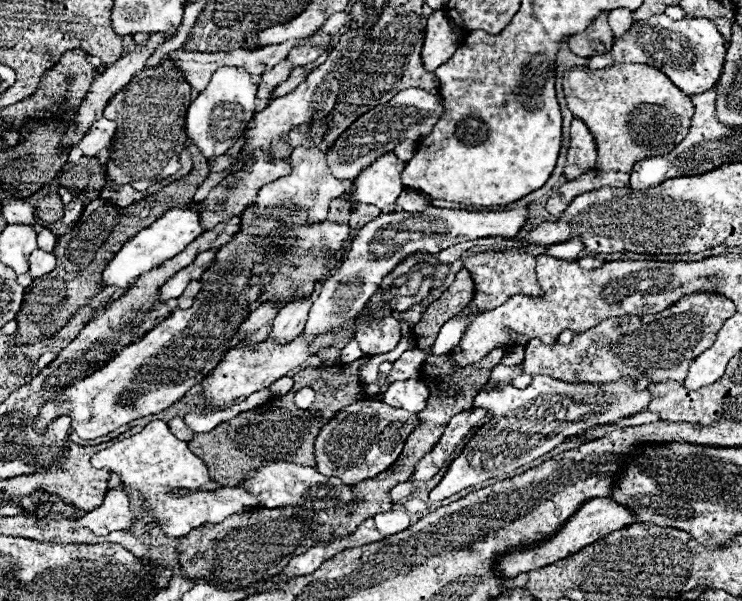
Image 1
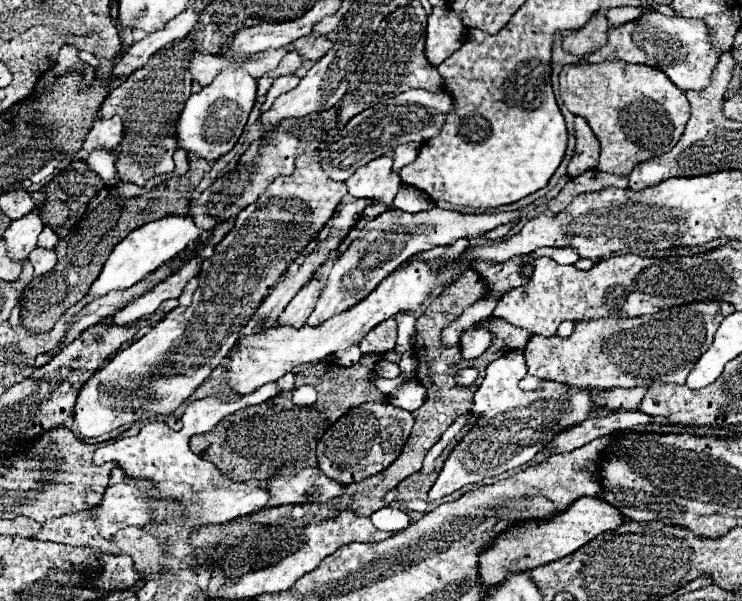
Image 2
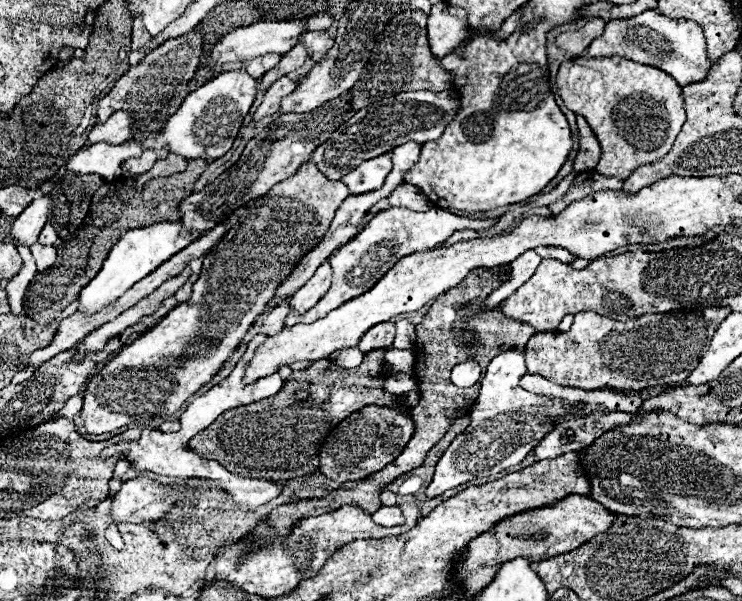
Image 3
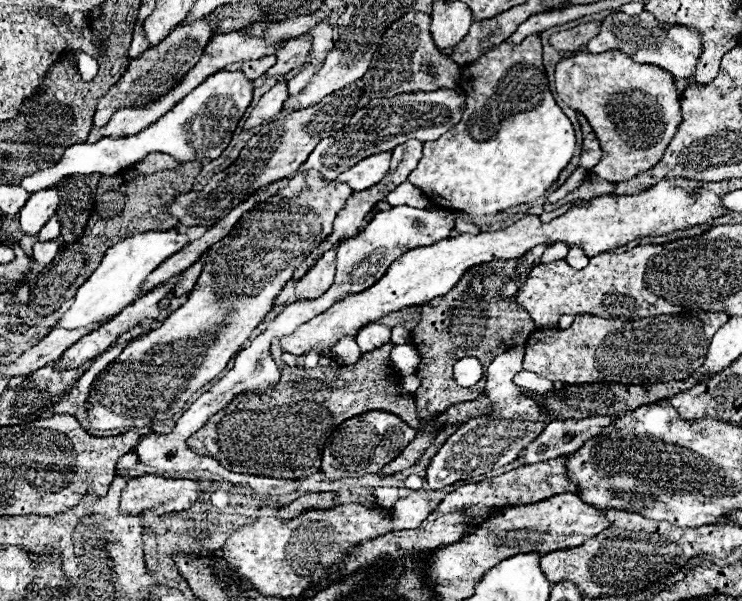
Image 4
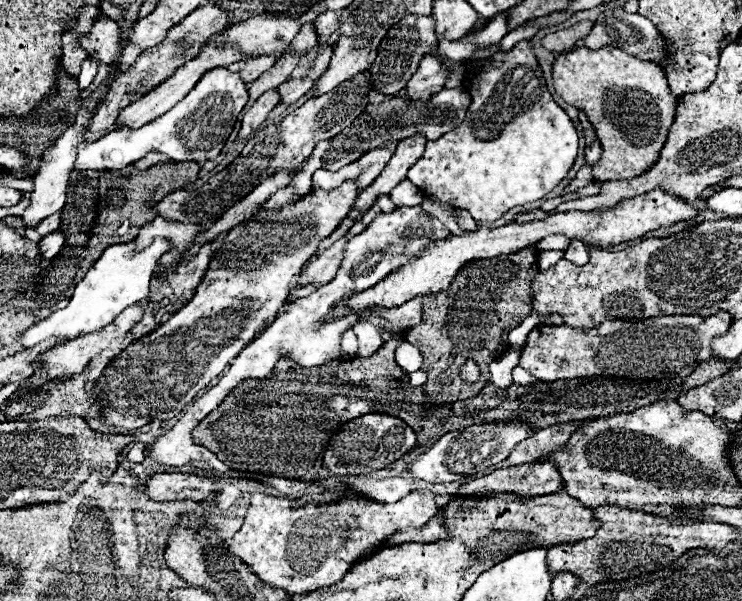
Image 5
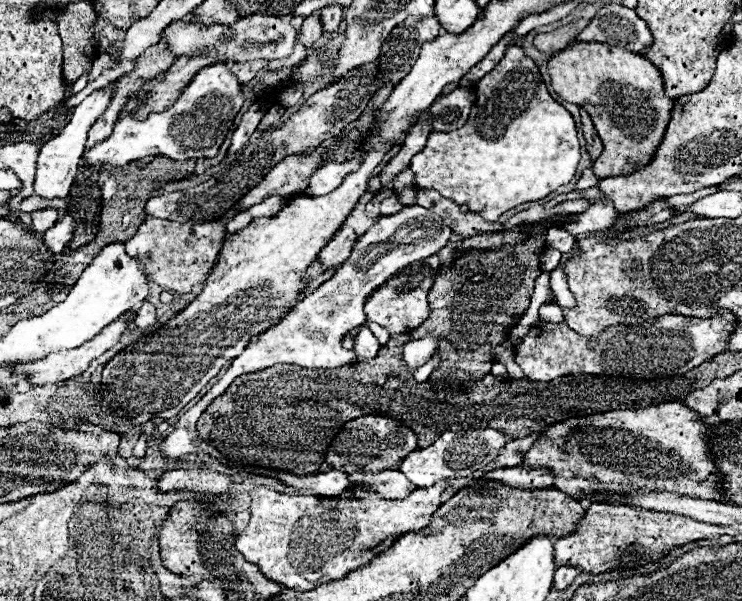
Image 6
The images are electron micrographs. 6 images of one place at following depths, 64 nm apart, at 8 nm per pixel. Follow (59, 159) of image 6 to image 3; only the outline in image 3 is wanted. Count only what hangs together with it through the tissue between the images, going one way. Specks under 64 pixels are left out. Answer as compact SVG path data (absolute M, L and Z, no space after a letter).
M42 196L40 200L34 200L14 220L12 230L10 230L10 238L12 238L12 242L16 246L22 244L22 246L28 246L30 248L38 240L38 236L40 236L40 232L42 232L42 228L46 224L46 218L50 214L50 208L52 208L50 204L52 204L50 196Z

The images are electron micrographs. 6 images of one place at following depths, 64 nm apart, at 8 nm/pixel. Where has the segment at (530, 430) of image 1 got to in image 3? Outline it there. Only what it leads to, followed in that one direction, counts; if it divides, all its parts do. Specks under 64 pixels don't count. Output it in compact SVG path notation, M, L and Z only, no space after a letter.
M512 348L498 354L486 368L478 398L472 404L470 426L454 438L444 456L440 458L434 478L428 488L428 496L442 496L446 490L458 488L474 478L494 476L510 466L520 464L556 424L564 418L580 418L580 412L572 412L576 406L582 410L584 402L568 404L554 396L540 396L526 392L519 386L519 379L527 373L525 350Z

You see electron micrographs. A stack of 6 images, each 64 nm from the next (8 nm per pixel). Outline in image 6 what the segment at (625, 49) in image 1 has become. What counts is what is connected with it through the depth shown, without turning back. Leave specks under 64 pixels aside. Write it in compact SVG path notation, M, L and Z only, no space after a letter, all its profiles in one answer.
M606 4L576 40L588 44L618 44L620 48L630 48L630 52L644 54L644 50L652 44L652 32L634 10L620 4Z

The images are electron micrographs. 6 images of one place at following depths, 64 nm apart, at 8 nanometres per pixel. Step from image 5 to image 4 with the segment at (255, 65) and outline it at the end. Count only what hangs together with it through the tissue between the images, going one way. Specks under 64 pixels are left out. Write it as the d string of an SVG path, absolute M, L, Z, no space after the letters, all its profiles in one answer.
M264 56L260 60L246 60L242 62L241 71L246 74L246 78L256 80L258 76L262 76L268 68L272 68L276 64L276 56Z

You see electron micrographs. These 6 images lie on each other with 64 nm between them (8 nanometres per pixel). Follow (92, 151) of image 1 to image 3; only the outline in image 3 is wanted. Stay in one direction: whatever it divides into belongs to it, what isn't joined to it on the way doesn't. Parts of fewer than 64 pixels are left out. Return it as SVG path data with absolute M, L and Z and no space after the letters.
M114 112L104 124L96 124L90 134L88 134L88 142L86 144L96 144L106 140L106 144L122 144L130 138L130 134L134 132L132 120L126 112Z

